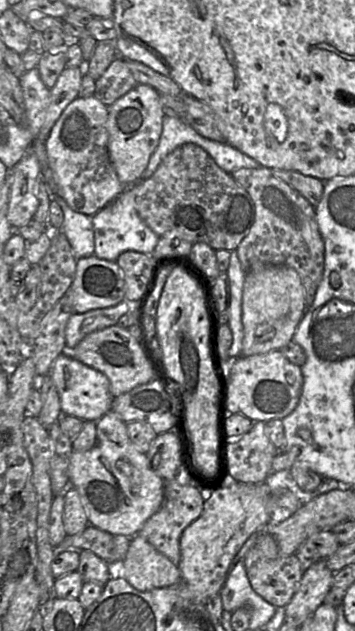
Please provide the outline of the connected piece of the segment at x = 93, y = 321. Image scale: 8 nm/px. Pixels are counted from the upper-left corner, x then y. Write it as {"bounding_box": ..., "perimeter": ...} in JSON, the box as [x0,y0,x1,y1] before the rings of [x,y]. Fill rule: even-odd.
{"bounding_box":[65,300,132,349],"perimeter":[[[123,300],[109,308],[89,310],[84,313],[73,313],[65,329],[66,349],[74,348],[88,334],[117,325],[118,320],[132,310],[132,304]]]}

